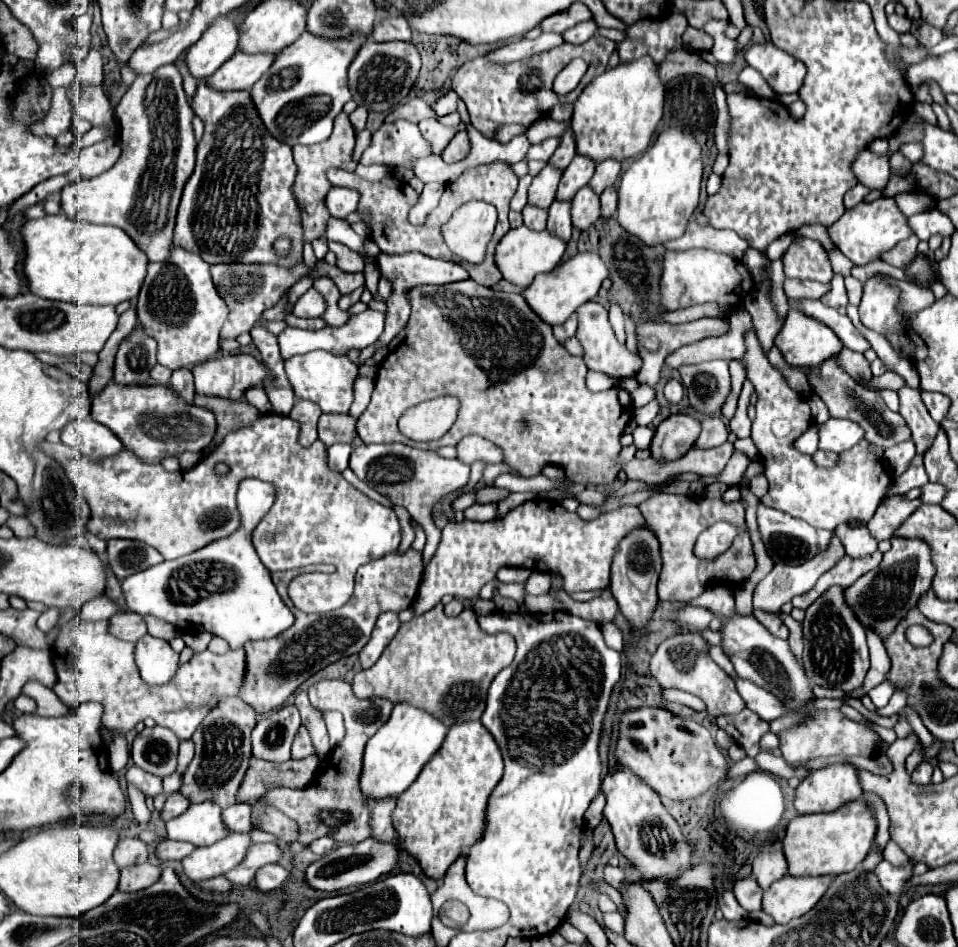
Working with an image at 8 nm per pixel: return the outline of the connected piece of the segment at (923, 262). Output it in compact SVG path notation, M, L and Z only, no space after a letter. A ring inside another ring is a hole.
M917 252L915 260L905 268L905 274L915 280L915 284L923 288L931 288L935 280L939 280L939 264L933 258L927 258L925 254Z

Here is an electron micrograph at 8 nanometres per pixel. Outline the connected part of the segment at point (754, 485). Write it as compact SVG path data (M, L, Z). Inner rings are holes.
M765 474L753 476L753 480L751 480L751 490L753 490L753 494L755 494L757 498L763 498L763 496L765 496L765 492L767 492L767 478L765 478Z

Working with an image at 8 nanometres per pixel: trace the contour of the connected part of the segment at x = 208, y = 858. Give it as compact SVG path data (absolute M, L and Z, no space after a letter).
M229 834L213 846L195 848L181 860L183 872L189 880L207 880L221 876L245 858L249 844L249 834Z

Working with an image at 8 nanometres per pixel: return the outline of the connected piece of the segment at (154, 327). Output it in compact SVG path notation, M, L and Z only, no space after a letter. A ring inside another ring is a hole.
M173 246L169 250L169 258L163 262L153 262L147 266L147 276L143 280L139 300L137 300L137 316L139 324L153 336L159 344L157 348L157 362L177 370L177 368L189 368L195 364L201 364L209 358L213 358L219 352L219 332L223 322L227 320L227 304L221 300L217 294L211 274L209 274L209 264L201 260L201 256L187 252L179 246Z

